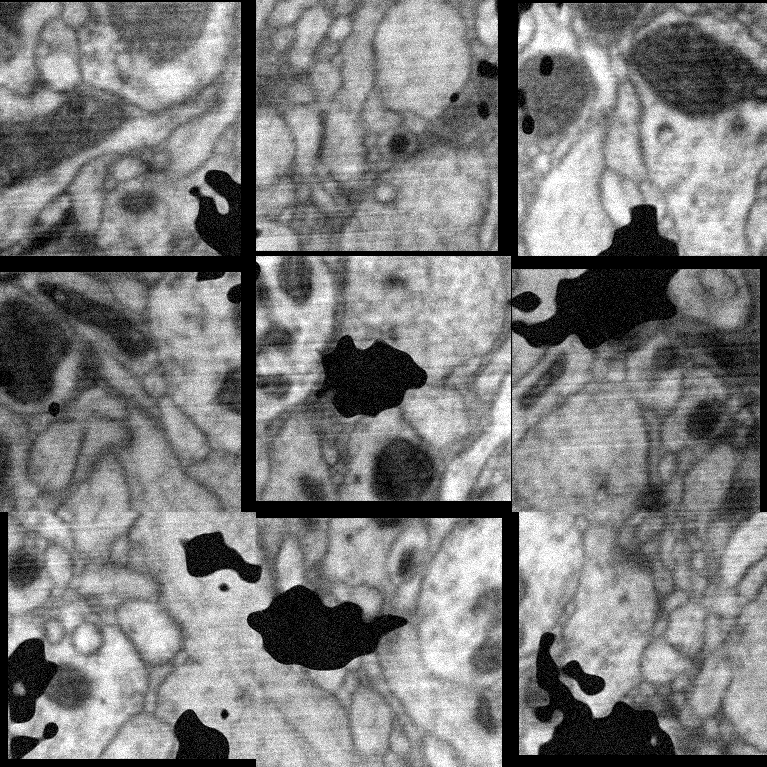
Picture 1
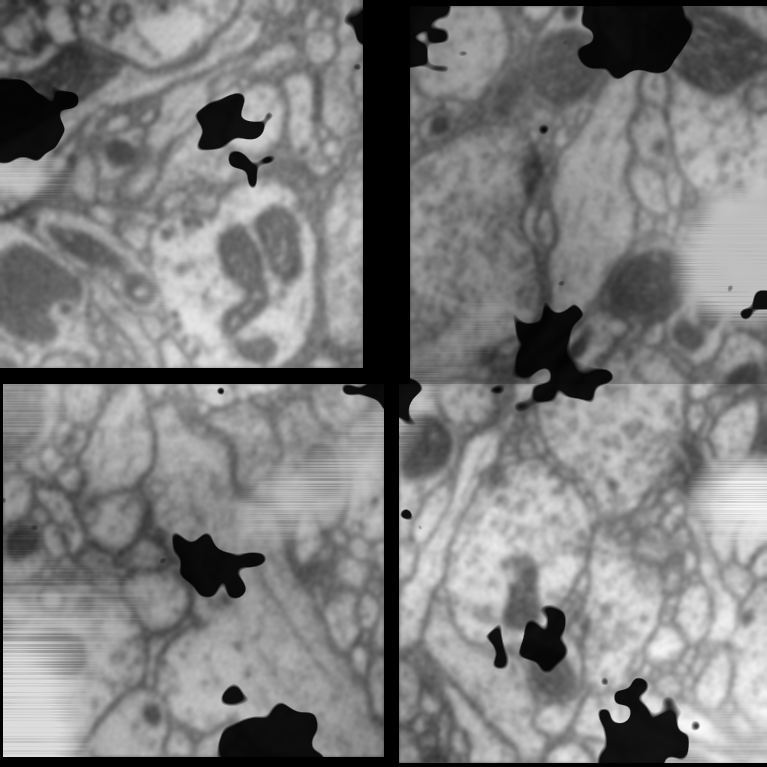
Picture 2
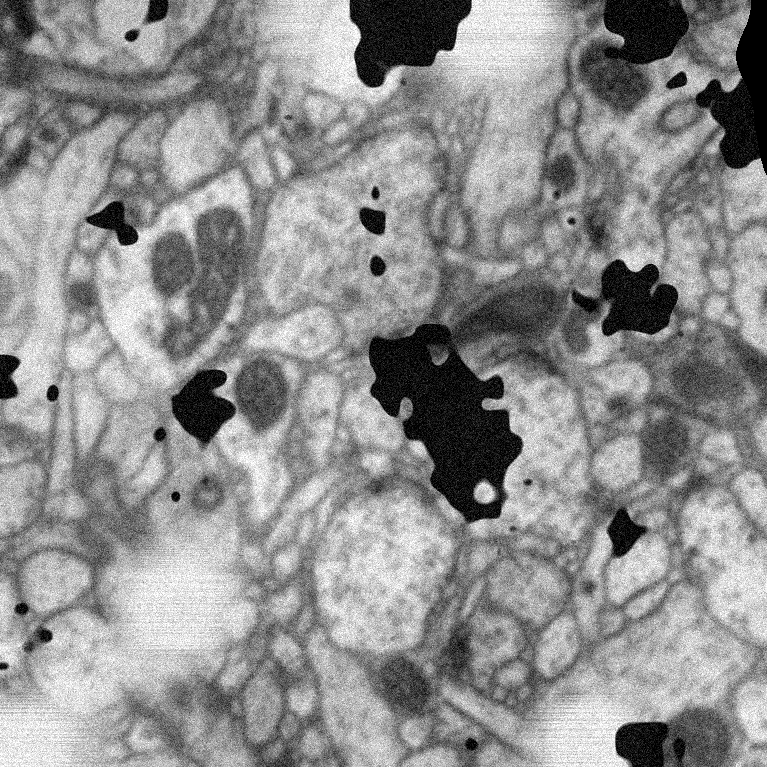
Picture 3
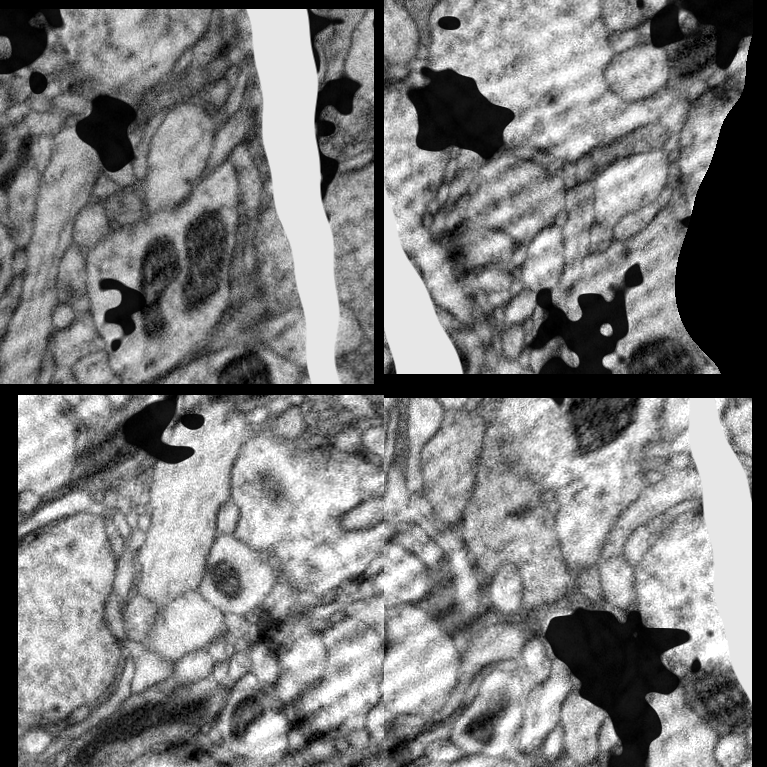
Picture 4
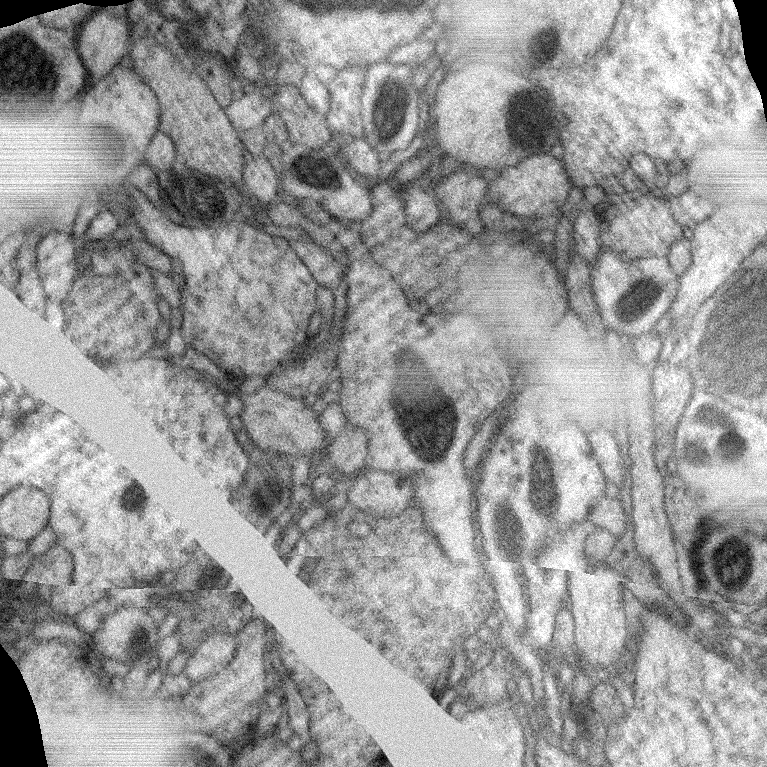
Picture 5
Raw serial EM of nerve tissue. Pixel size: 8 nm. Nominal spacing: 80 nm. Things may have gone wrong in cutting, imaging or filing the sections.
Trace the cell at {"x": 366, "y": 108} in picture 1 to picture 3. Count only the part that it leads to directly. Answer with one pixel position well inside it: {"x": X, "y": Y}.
{"x": 321, "y": 111}

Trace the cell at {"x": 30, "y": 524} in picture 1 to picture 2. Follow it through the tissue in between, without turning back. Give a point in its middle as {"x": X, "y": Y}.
{"x": 60, "y": 508}

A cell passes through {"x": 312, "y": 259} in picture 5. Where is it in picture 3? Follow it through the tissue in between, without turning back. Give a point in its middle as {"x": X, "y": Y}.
{"x": 286, "y": 564}

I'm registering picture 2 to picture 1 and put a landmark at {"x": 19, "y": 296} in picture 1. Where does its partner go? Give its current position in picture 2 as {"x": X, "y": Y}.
{"x": 16, "y": 235}

